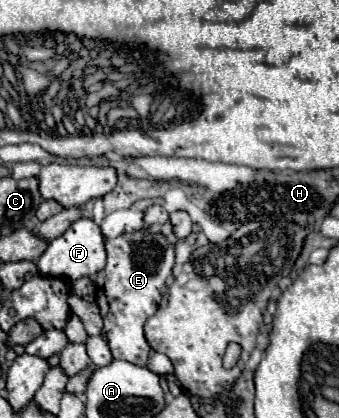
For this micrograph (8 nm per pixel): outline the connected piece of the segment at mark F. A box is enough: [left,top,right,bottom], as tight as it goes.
[38,218,106,280]

